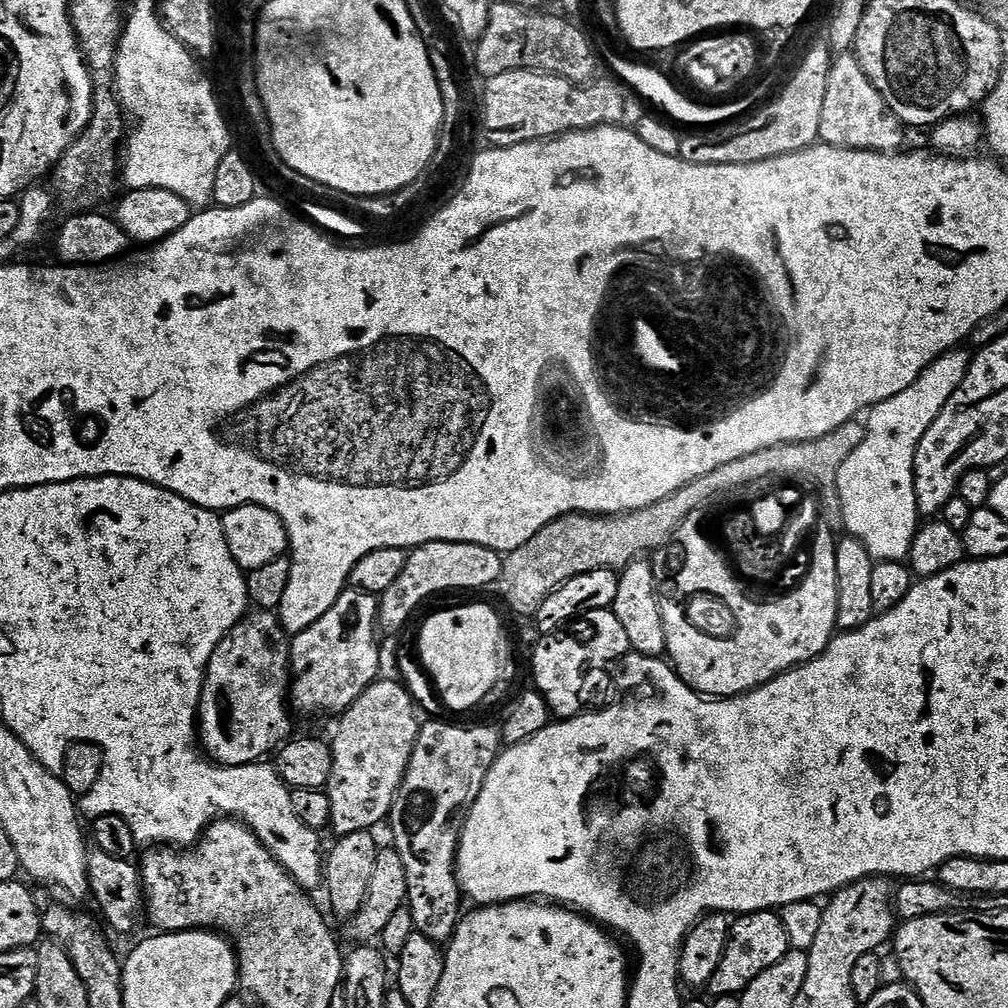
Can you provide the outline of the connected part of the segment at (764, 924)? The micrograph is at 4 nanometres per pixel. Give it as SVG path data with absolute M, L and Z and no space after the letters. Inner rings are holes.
M779 911L745 912L737 920L740 921L737 924L735 921L729 927L728 945L722 954L722 960L718 962L718 968L714 970L714 976L708 983L706 992L709 997L739 996L741 992L748 989L750 982L754 982L754 978L758 978L758 974L762 974L762 970L770 970L770 966L774 966L774 962L782 962L782 958L790 950L788 931Z

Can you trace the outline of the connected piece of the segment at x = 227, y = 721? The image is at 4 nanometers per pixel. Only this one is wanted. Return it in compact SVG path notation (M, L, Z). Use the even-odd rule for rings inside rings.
M272 610L253 611L238 621L229 632L225 632L222 642L208 658L208 671L204 673L204 689L198 709L198 744L209 761L218 763L223 768L255 764L263 761L267 752L275 753L293 735L292 716L288 713L289 647L289 637L280 627L277 613Z

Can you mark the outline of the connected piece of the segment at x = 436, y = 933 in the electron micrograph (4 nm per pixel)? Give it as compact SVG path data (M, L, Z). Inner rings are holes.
M432 718L428 724L420 726L420 733L416 736L414 750L406 766L406 774L398 786L392 810L388 814L386 824L387 827L392 827L390 844L402 858L402 866L406 870L406 906L414 918L416 931L426 934L430 942L441 946L447 945L451 940L462 919L462 893L456 880L456 848L460 845L462 827L458 817L471 808L478 798L486 774L494 766L501 751L502 732L497 725L495 728L492 724L472 724L467 728L464 724L447 724L444 720Z

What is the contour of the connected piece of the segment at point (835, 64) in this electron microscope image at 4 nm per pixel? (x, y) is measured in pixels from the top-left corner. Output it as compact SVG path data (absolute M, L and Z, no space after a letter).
M851 51L839 53L833 59L830 78L826 78L826 98L822 101L820 140L835 148L849 148L863 152L892 154L905 144L906 126L878 94L876 87L866 78L860 59Z

